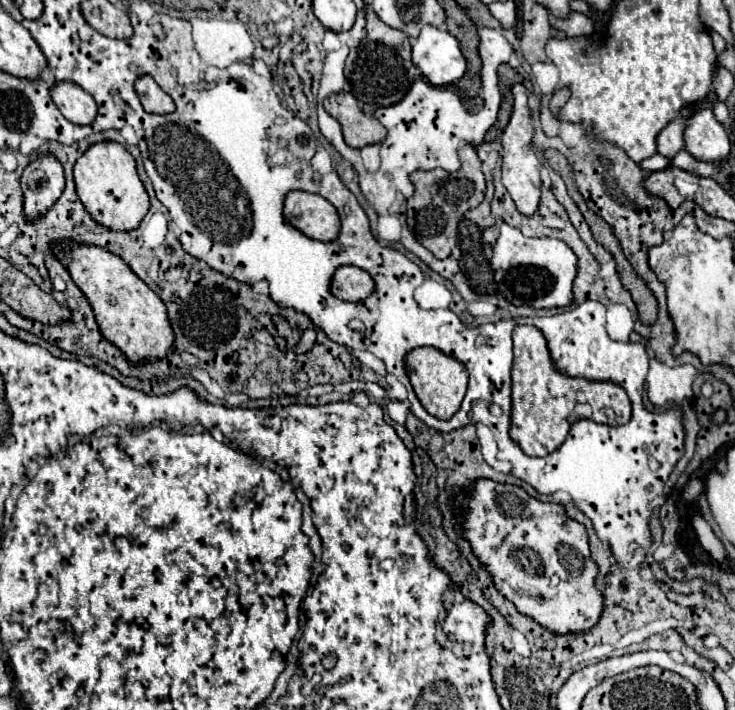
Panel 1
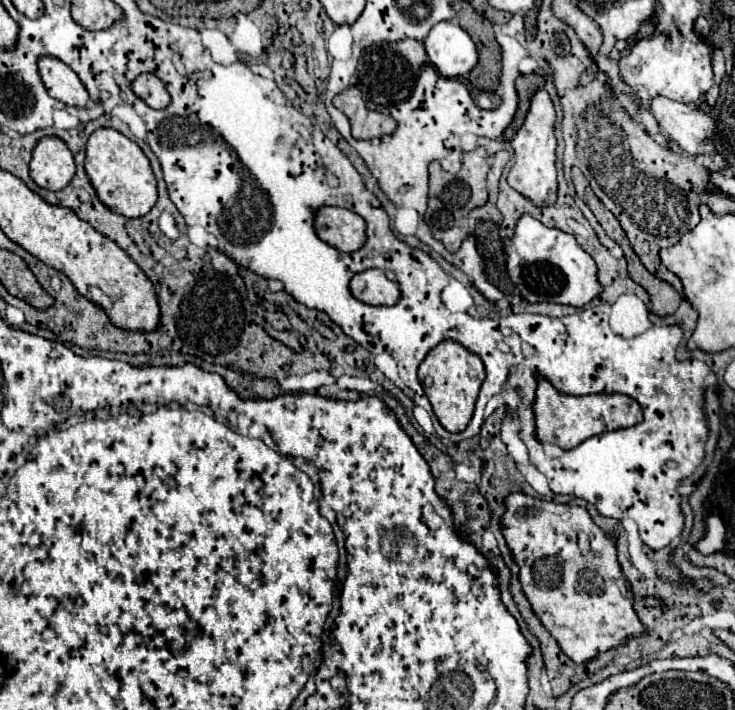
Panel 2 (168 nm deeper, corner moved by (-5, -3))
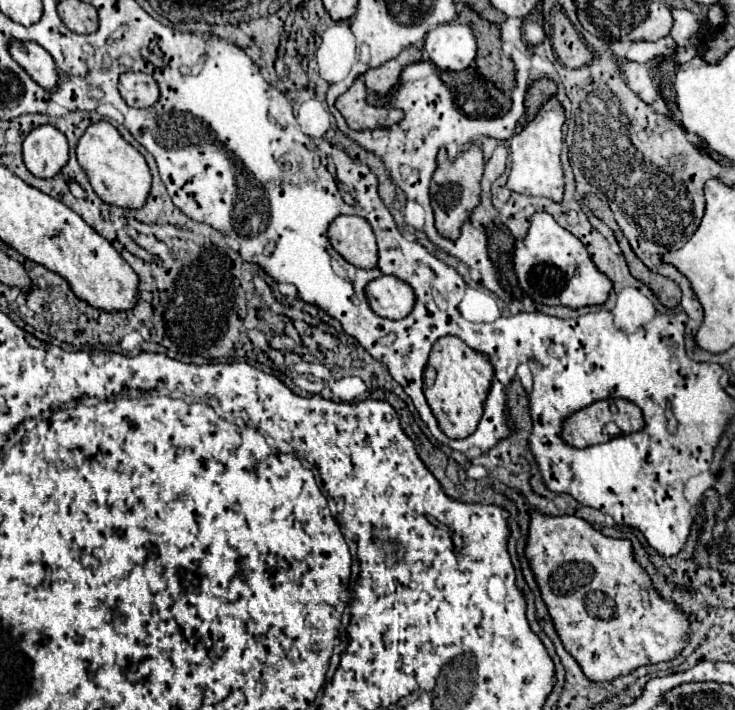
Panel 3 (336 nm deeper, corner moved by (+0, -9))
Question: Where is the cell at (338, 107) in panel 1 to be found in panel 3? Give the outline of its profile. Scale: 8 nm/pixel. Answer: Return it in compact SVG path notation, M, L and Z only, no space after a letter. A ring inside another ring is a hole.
M356 78L356 82L336 100L336 108L352 130L390 128L404 118L404 112L398 108L370 106L366 102L366 86L362 78Z

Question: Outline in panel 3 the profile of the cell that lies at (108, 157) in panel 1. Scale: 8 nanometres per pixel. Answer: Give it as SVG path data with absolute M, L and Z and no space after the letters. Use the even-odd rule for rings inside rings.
M104 120L90 124L86 132L82 134L82 138L78 140L76 154L78 154L78 162L82 170L86 172L94 192L106 204L114 204L122 208L140 208L146 202L150 194L150 184L152 184L148 164L144 156L120 136L116 126Z

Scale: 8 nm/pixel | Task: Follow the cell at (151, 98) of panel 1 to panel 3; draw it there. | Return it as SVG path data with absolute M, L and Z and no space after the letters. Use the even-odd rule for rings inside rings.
M124 72L118 84L120 96L132 108L148 108L158 102L158 84L144 72Z

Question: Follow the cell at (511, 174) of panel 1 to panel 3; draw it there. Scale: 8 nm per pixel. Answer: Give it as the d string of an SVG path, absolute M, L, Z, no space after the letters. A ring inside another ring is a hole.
M556 98L548 100L536 118L522 128L522 132L510 138L510 176L508 188L518 194L528 196L544 196L554 202L560 202L564 196L564 172L560 166L560 150L562 150L562 126L564 126L564 108Z

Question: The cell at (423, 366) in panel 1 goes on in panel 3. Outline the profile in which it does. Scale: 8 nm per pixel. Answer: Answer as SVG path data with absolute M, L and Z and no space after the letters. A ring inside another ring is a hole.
M442 336L434 342L428 364L436 368L436 382L430 388L426 388L424 394L442 432L448 438L470 436L478 428L478 422L484 414L484 402L494 378L490 358L482 352L472 350L456 336Z

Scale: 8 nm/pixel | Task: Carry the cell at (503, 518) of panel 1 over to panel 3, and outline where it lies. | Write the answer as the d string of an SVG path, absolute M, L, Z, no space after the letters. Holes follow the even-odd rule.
M532 512L526 556L564 648L578 660L590 680L612 682L640 666L670 662L686 648L690 638L688 614L656 592L648 572L636 560L630 540L608 538L578 516L554 518Z

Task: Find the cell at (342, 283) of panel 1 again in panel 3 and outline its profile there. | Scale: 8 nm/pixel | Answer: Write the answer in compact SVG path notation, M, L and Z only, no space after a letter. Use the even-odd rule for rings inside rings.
M380 276L366 286L370 308L390 320L406 318L416 302L412 286L396 276Z

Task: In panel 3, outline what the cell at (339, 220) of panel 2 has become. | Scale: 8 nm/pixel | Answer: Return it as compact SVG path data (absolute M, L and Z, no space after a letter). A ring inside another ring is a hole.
M338 216L328 228L332 248L350 264L370 270L378 264L378 246L366 218Z

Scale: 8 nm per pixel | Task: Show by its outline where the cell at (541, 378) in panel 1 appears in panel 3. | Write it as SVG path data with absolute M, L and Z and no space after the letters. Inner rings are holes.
M608 398L608 400L594 402L578 410L576 414L572 414L564 422L562 438L576 448L600 444L604 442L602 430L610 422L616 424L622 434L638 432L640 428L644 428L642 410L634 402L622 398Z

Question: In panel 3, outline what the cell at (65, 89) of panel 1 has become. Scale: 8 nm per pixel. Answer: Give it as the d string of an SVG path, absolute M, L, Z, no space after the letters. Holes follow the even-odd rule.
M10 40L8 52L44 90L56 88L56 84L58 84L56 64L54 64L52 56L44 48L40 48L40 44Z

